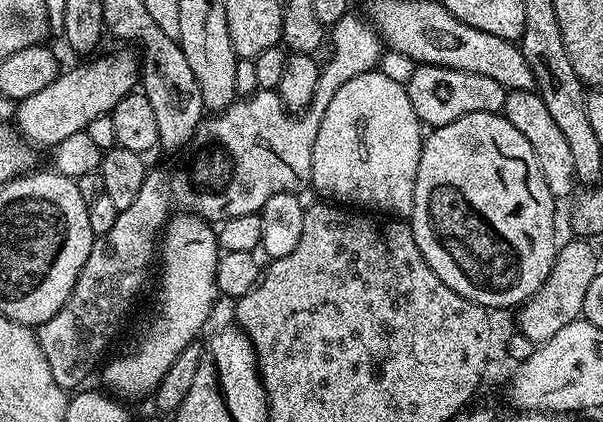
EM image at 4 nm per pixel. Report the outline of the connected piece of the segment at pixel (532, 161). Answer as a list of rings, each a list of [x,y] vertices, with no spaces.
[[[466,113],[466,117],[450,121],[450,125],[427,132],[414,181],[410,226],[422,257],[426,257],[426,265],[430,265],[454,293],[485,309],[516,309],[523,305],[552,272],[558,250],[556,207],[557,200],[553,199],[550,189],[546,189],[546,177],[542,177],[530,141],[526,141],[503,114]]]

